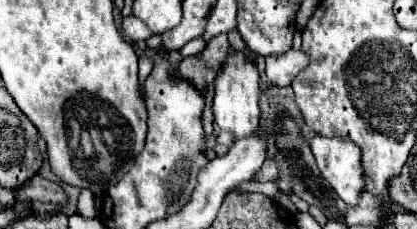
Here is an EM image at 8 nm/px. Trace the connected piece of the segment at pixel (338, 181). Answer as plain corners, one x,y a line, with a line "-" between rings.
314,136
310,138
310,146
312,146
312,154
316,158
322,178
328,180
328,184
346,204
356,204
358,192
364,190
364,174
360,168
360,148
352,140
338,138
338,136
332,136
332,138

